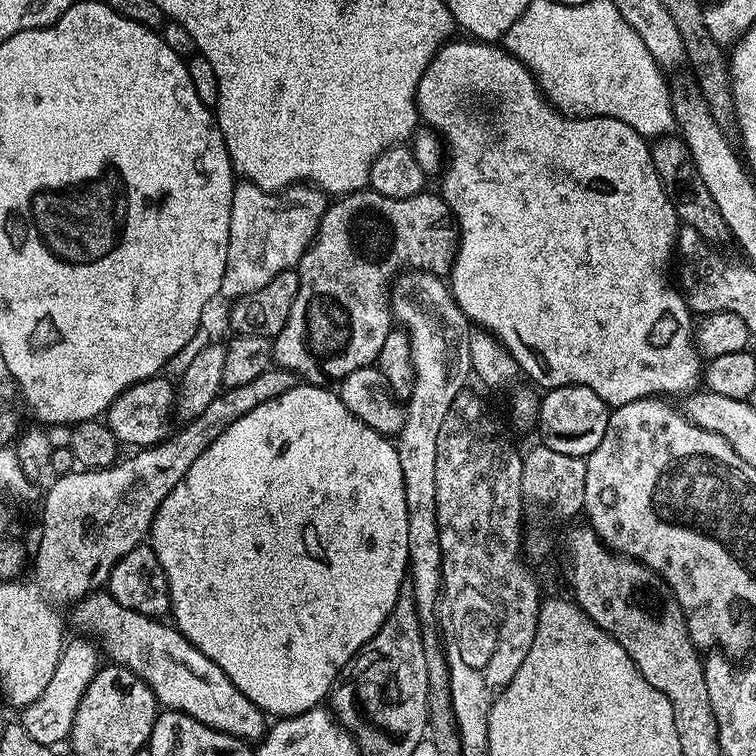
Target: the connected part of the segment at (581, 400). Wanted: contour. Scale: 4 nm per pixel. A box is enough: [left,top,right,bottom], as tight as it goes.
[538,384,610,457]

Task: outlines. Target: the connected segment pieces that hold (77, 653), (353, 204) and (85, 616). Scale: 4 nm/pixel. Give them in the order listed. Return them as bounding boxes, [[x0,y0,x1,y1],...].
[[22,639,102,746],[272,190,458,385],[71,590,265,742]]

